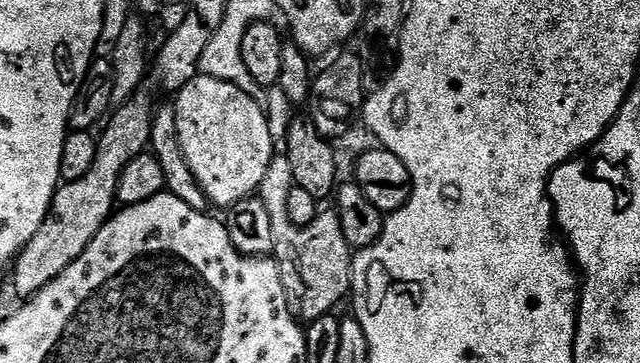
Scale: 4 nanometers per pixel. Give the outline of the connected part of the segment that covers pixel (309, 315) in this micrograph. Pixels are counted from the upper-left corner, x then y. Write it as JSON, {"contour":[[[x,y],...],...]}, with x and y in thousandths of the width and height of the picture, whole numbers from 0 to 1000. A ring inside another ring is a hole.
{"contour":[[[420,463],[417,479],[411,479],[411,501],[405,521],[405,537],[411,567],[417,567],[417,592],[423,598],[423,645],[427,647],[425,702],[433,727],[439,736],[439,774],[442,799],[452,824],[452,851],[456,854],[466,884],[481,887],[495,882],[500,871],[516,868],[520,846],[533,824],[544,818],[548,804],[548,774],[552,766],[552,711],[542,656],[536,656],[536,623],[530,612],[525,581],[497,581],[495,598],[484,617],[472,628],[463,623],[448,601],[448,534],[455,515],[455,496],[450,482],[441,479],[433,488],[434,466]]]}

